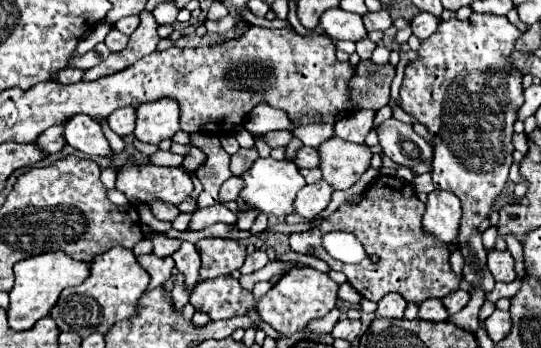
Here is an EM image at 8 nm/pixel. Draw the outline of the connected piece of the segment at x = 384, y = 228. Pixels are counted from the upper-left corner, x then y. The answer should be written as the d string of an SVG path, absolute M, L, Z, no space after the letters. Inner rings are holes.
M378 176L366 190L360 204L342 204L330 218L326 218L318 228L310 232L292 232L290 250L304 254L312 248L312 254L328 262L332 270L344 272L348 284L352 284L364 298L378 302L390 292L398 292L406 302L424 302L428 298L444 298L446 294L458 290L462 276L454 274L450 268L448 246L426 234L422 228L422 214L426 206L418 200L412 184L396 176ZM328 232L350 232L354 234L364 250L366 258L360 264L344 264L332 258L324 246L322 236Z

